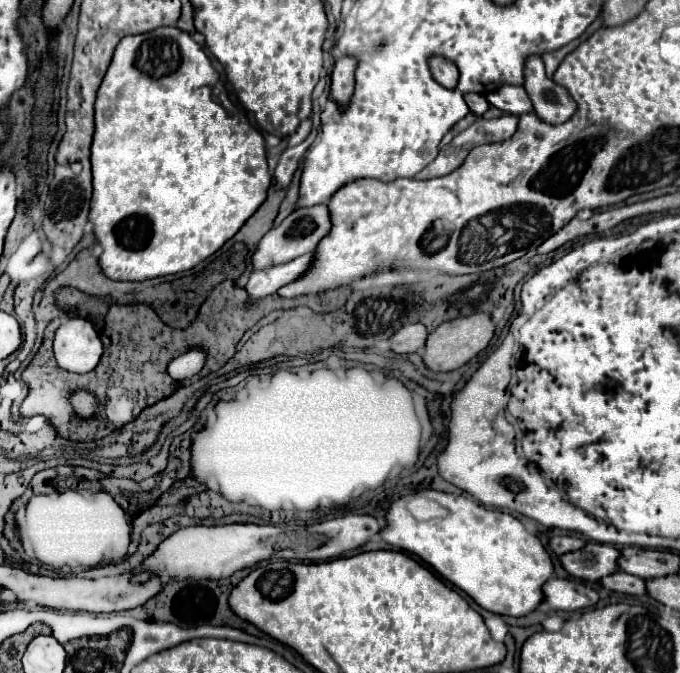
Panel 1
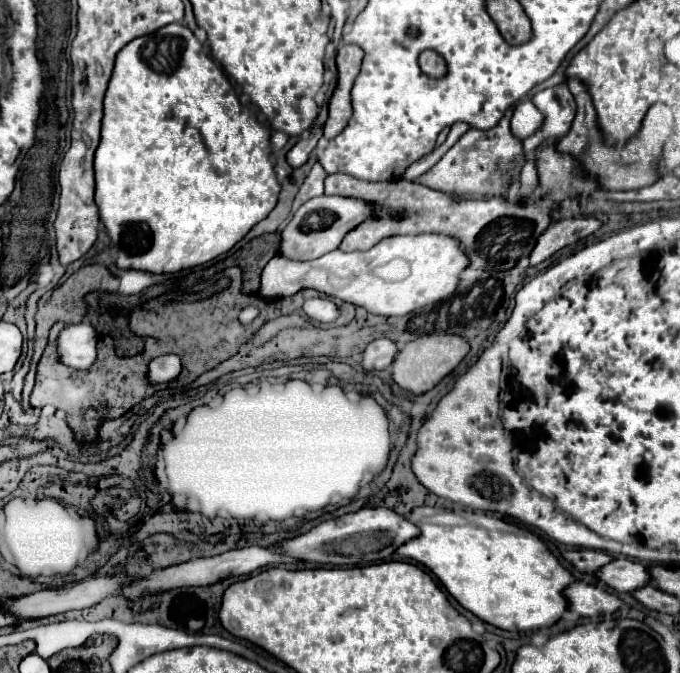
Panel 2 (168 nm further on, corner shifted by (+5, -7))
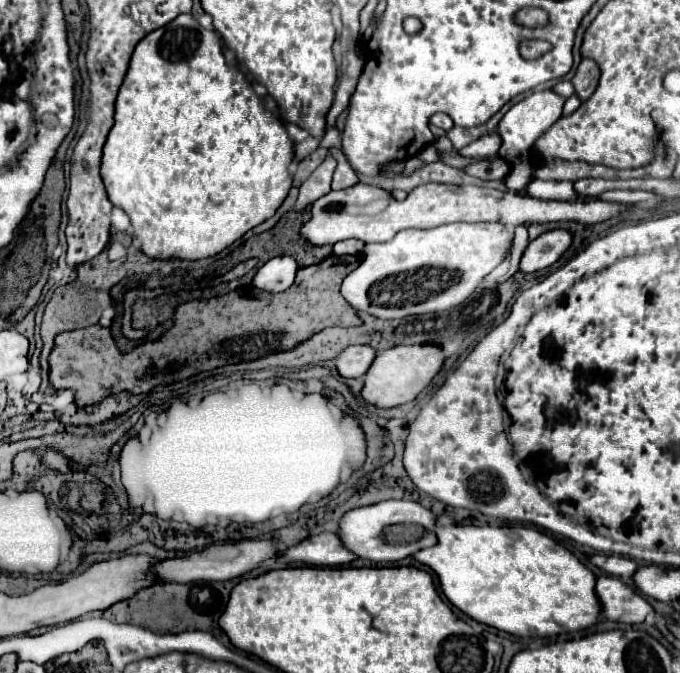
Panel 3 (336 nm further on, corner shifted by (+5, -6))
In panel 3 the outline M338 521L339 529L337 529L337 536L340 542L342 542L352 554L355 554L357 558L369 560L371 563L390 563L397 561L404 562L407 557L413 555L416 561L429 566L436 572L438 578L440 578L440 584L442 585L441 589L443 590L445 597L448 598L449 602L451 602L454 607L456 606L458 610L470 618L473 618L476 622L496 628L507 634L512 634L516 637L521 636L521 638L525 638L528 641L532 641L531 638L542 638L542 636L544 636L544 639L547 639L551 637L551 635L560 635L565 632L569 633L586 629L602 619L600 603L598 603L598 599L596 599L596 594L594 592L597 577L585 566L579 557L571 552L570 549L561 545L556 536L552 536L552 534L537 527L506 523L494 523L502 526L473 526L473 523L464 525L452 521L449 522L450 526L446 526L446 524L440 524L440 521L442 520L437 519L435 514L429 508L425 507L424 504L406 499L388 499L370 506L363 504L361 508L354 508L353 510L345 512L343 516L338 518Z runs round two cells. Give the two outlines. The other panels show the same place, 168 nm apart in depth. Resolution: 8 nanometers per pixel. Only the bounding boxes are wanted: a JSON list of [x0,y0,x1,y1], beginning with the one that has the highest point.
[[337,499,437,563],[413,519,602,641]]

